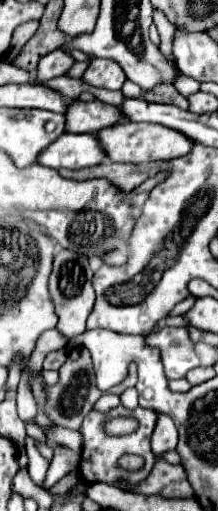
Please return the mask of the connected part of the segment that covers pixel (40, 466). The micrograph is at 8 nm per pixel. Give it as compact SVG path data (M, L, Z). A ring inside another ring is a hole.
M27 436L24 446L27 457L29 457L29 475L31 475L31 479L33 479L37 485L41 485L43 479L45 479L45 473L47 473L49 461L41 457L41 454L35 446L34 438Z

